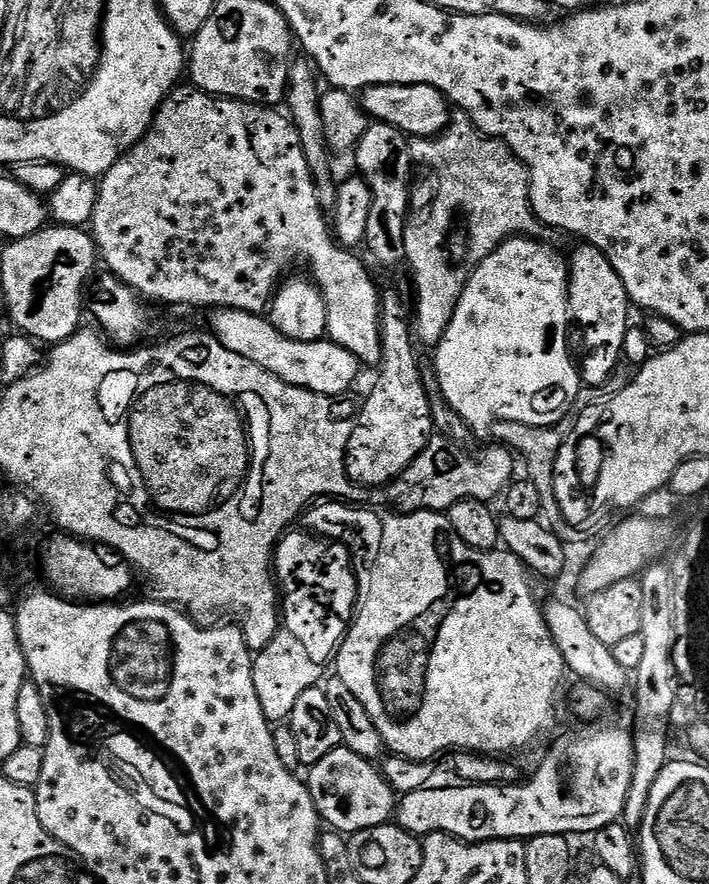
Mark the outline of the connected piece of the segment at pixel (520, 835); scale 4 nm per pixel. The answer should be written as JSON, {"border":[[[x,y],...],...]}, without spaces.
{"border":[[[588,722],[577,732],[568,732],[552,744],[548,757],[532,777],[514,784],[475,784],[454,786],[440,790],[414,790],[403,793],[395,808],[394,820],[417,838],[441,832],[455,840],[467,840],[469,844],[485,844],[487,840],[530,841],[535,836],[554,834],[571,837],[572,832],[595,834],[602,826],[617,823],[624,815],[626,798],[630,794],[630,782],[634,778],[636,755],[632,732],[624,728],[611,728],[604,722]]]}

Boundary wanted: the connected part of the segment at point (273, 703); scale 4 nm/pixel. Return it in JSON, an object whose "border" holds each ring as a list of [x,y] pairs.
{"border":[[[281,628],[271,642],[266,647],[259,649],[253,657],[254,690],[258,693],[262,714],[266,714],[270,722],[287,721],[291,717],[298,698],[302,698],[306,690],[317,687],[325,679],[324,671],[326,671],[325,665],[311,659],[302,641],[292,632]]]}

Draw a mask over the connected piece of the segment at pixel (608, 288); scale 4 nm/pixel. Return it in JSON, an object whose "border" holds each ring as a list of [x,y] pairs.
{"border":[[[581,243],[580,249],[570,256],[568,277],[568,311],[571,319],[580,323],[584,331],[584,357],[579,357],[581,381],[592,388],[600,388],[615,377],[622,364],[626,330],[630,327],[628,291],[614,266],[592,244]]]}

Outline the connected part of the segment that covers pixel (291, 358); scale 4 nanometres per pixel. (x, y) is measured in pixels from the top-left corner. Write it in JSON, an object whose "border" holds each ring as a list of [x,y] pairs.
{"border":[[[217,308],[211,316],[211,335],[217,336],[222,346],[226,346],[226,350],[242,354],[242,358],[262,366],[262,370],[282,378],[282,382],[290,386],[305,388],[314,394],[339,398],[343,392],[351,390],[352,383],[359,378],[362,371],[360,359],[350,354],[350,350],[335,344],[333,340],[327,338],[314,342],[291,340],[272,325],[271,319],[238,308]]]}

